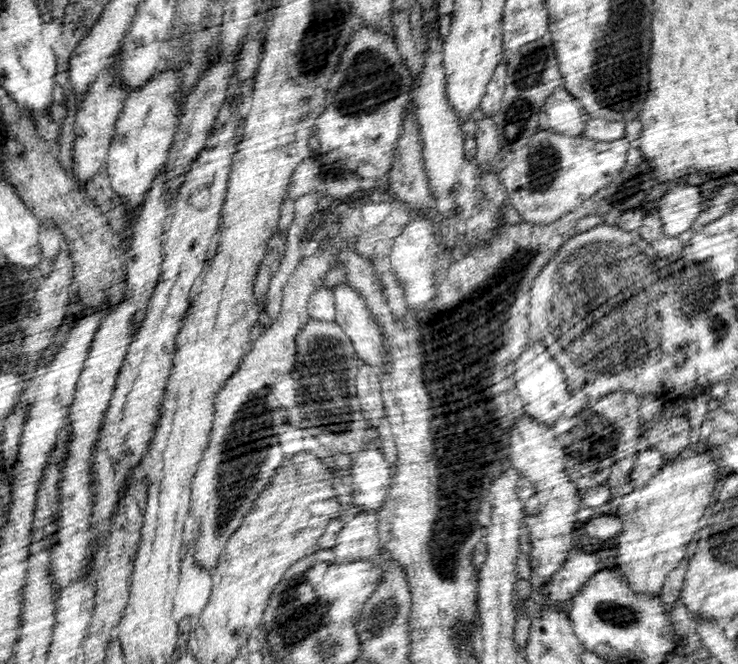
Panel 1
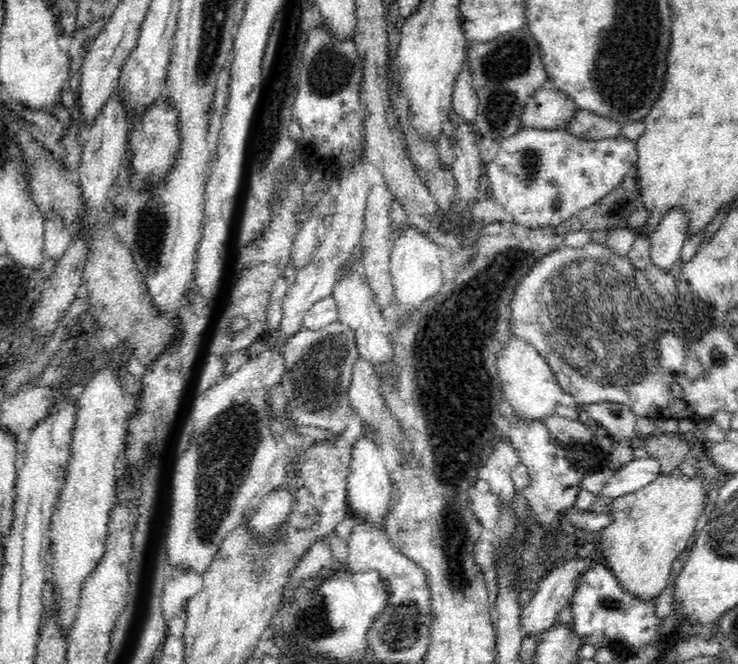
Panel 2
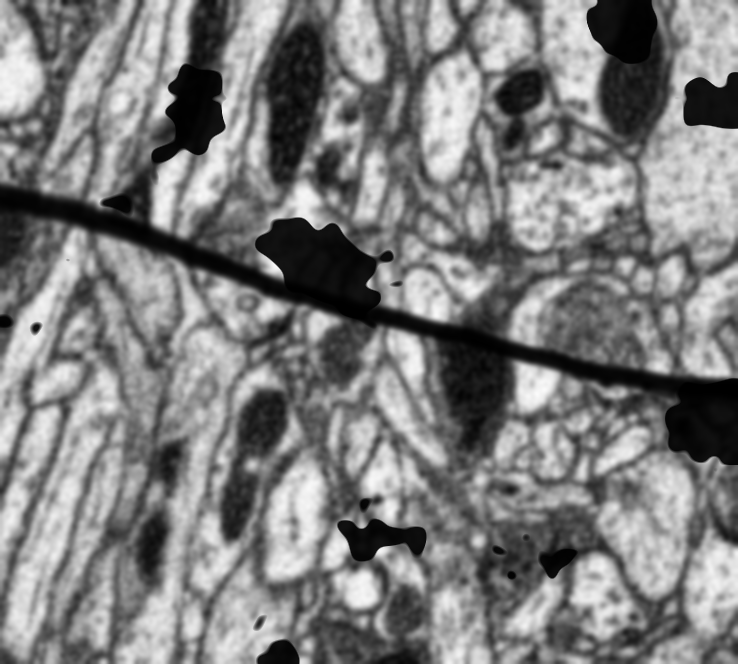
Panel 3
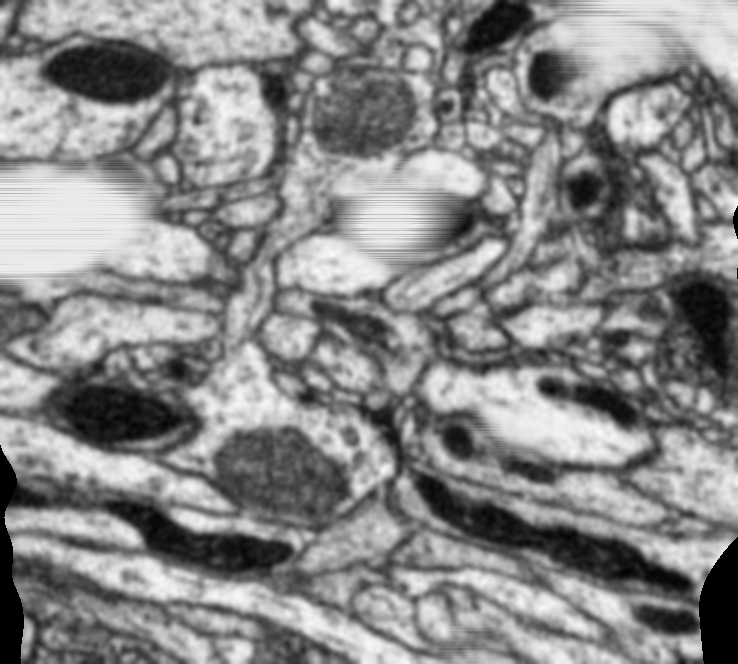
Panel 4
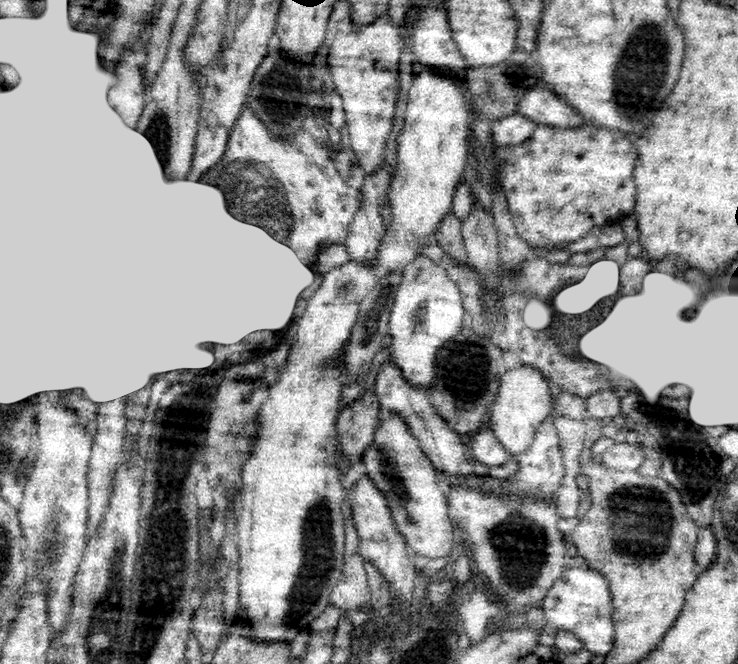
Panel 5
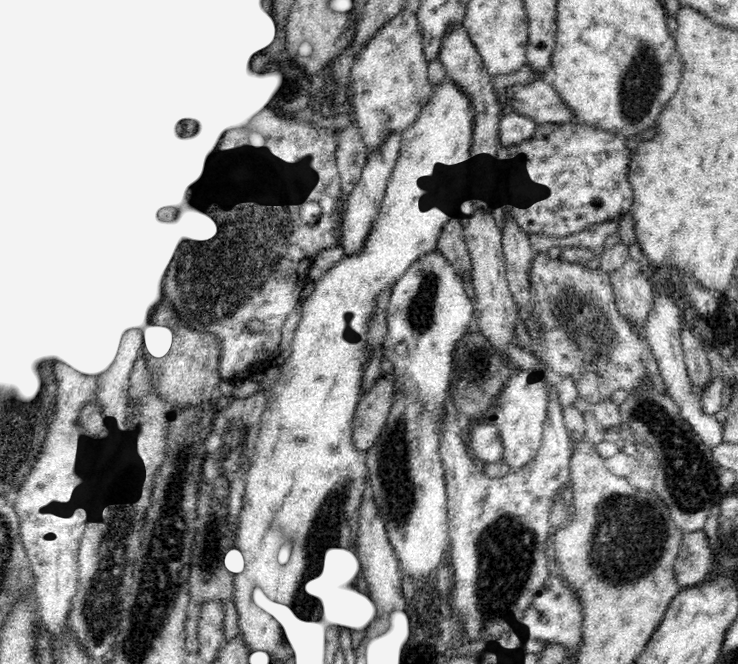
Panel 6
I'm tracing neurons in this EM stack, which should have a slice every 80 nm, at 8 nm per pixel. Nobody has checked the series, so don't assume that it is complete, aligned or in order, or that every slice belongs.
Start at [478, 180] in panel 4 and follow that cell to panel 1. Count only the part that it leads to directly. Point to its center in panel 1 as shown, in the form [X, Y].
[539, 382]

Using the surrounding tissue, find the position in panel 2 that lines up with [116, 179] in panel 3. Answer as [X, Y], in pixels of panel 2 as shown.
[140, 163]

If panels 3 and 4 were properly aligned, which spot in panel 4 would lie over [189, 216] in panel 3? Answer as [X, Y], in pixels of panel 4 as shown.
[233, 503]

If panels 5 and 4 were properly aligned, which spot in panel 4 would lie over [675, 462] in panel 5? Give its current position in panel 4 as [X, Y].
[504, 41]

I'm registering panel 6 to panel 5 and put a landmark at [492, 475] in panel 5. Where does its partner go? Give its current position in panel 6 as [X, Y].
[491, 477]

